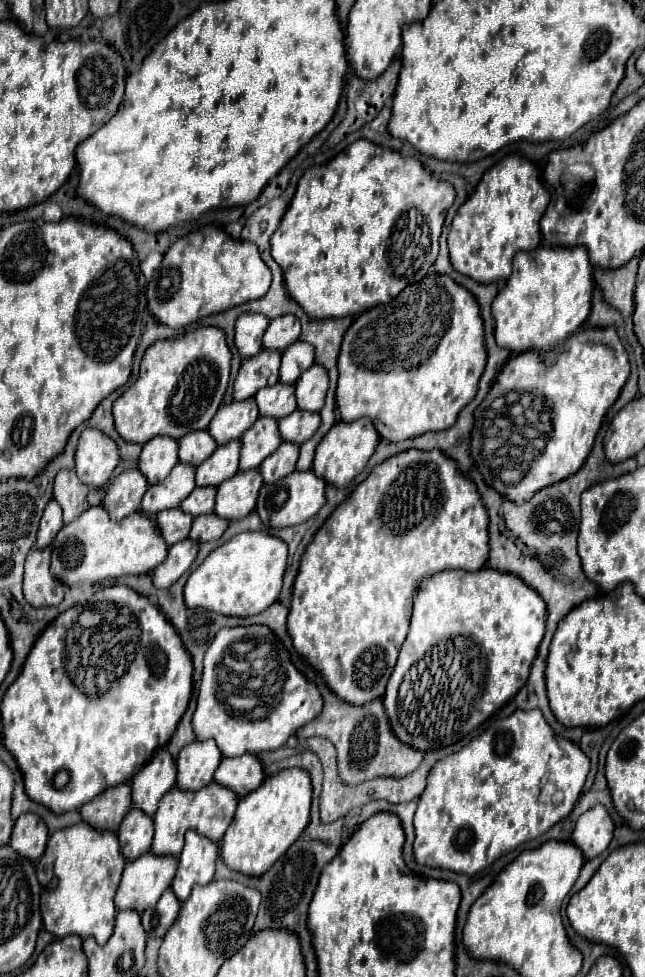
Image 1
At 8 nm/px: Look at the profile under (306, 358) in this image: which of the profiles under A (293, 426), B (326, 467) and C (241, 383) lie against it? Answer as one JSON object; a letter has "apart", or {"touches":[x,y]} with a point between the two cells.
{"A":"apart","B":"apart","C":{"touches":[279,366]}}

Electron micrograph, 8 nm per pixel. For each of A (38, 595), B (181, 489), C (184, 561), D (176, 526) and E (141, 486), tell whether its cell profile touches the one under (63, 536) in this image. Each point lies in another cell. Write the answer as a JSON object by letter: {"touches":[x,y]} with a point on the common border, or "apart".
{"A":{"touches":[51,572]},"B":{"touches":[146,514]},"C":{"touches":[160,563]},"D":{"touches":[159,532]},"E":{"touches":[115,520]}}

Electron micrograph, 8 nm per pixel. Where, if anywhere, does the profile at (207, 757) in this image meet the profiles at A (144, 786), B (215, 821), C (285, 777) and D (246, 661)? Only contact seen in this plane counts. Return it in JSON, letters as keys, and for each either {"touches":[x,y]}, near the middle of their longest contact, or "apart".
{"A":{"touches":[175,771]},"B":{"touches":[191,790]},"C":"apart","D":{"touches":[215,743]}}

